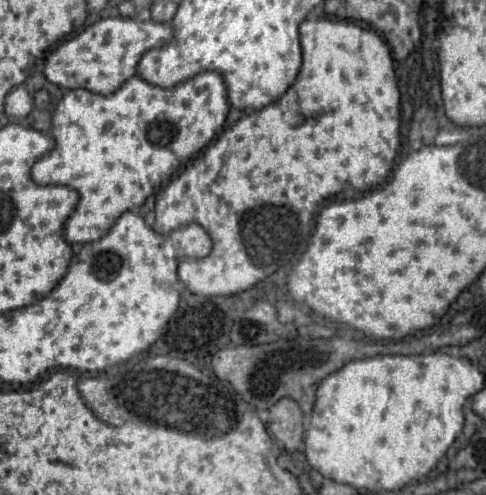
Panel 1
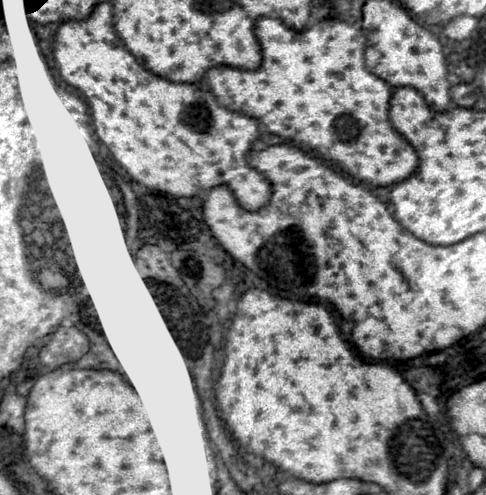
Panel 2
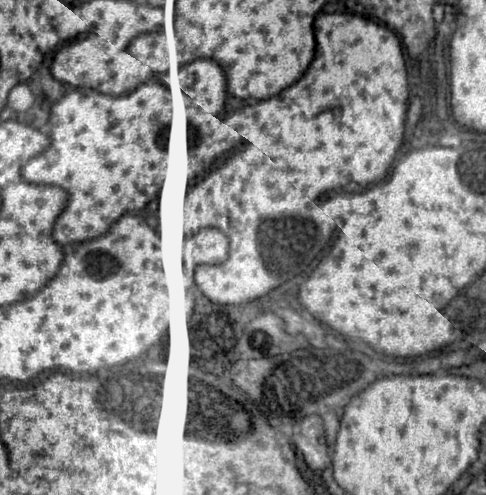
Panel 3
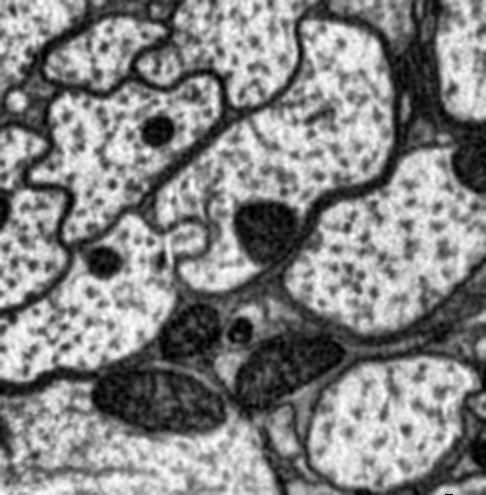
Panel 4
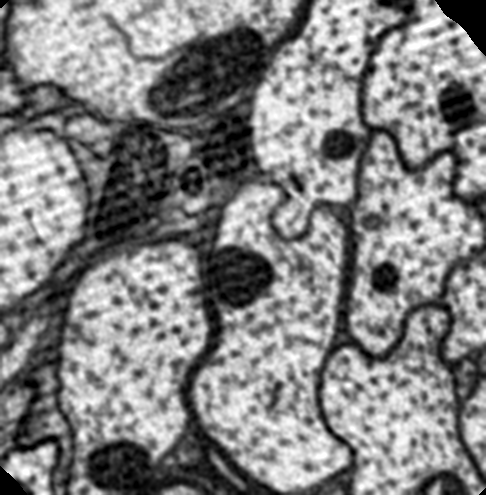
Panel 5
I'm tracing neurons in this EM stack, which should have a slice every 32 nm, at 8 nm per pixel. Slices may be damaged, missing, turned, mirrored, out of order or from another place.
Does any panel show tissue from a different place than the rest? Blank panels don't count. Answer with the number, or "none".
none

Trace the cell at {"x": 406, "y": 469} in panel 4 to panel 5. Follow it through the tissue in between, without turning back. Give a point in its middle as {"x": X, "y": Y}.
{"x": 20, "y": 207}

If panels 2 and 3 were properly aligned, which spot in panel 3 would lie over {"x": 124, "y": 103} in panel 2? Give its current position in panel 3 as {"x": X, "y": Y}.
{"x": 66, "y": 330}

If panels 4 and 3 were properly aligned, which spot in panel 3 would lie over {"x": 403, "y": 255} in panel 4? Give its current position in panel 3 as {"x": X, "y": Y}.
{"x": 401, "y": 255}

